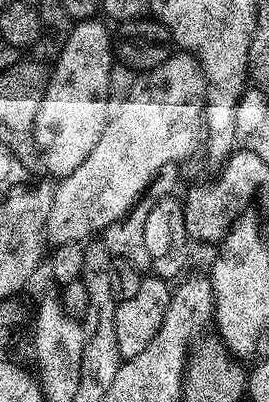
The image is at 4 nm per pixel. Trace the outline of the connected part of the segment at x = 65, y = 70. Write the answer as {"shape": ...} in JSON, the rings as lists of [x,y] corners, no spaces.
{"shape":[[[100,18],[83,19],[73,24],[73,31],[67,37],[67,45],[57,59],[55,66],[48,72],[43,101],[39,105],[39,117],[35,117],[35,125],[31,132],[34,146],[37,148],[40,166],[54,180],[66,179],[83,161],[87,161],[91,149],[103,137],[103,129],[109,123],[111,106],[109,98],[111,92],[111,69],[115,66],[115,52],[113,49],[113,35],[103,24]]]}

